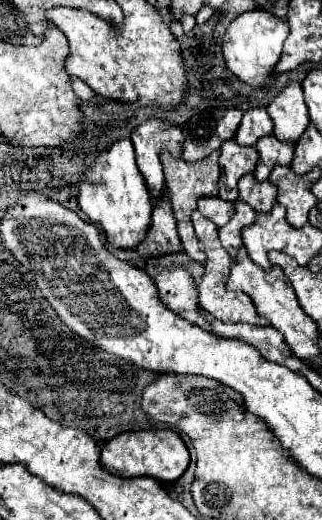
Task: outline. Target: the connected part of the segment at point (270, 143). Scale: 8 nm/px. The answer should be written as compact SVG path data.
M274 135L260 139L260 143L256 145L260 159L258 159L258 167L254 171L254 177L258 181L266 181L272 167L276 167L276 163L280 163L282 167L290 167L292 165L292 155L294 155L294 147L290 147L288 143L280 143Z

